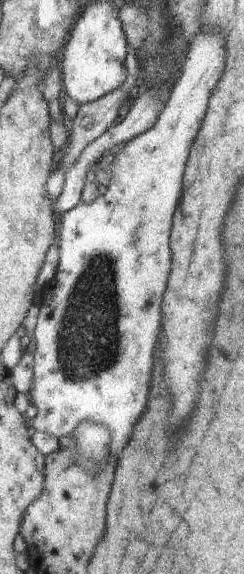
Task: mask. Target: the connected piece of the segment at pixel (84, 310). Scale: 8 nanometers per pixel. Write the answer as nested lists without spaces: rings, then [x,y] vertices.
[[[200,32],[189,42],[189,48],[183,65],[181,66],[181,74],[175,80],[171,87],[169,98],[164,102],[162,110],[158,114],[158,119],[152,128],[146,130],[143,134],[128,140],[126,144],[120,146],[116,151],[116,156],[110,164],[110,182],[108,186],[103,188],[99,197],[90,202],[90,204],[79,203],[71,210],[68,210],[60,220],[60,234],[58,243],[59,246],[59,262],[54,272],[54,278],[50,283],[41,286],[38,293],[38,308],[39,315],[34,329],[33,339],[36,342],[36,349],[33,354],[34,362],[34,385],[28,395],[31,404],[36,407],[38,414],[29,422],[33,432],[46,432],[57,439],[68,437],[68,434],[74,433],[74,428],[82,422],[96,422],[110,432],[110,455],[120,456],[122,450],[126,448],[126,444],[130,442],[130,436],[134,432],[136,422],[140,420],[140,416],[144,414],[146,406],[148,406],[148,398],[150,398],[150,380],[152,380],[152,368],[154,368],[154,348],[156,348],[156,340],[160,334],[160,324],[162,324],[162,312],[160,312],[160,302],[162,302],[162,294],[166,288],[166,280],[170,274],[170,228],[172,228],[172,216],[178,208],[180,202],[180,194],[182,194],[182,176],[184,176],[184,166],[186,166],[186,158],[190,152],[190,146],[194,142],[194,136],[202,124],[204,112],[208,108],[208,100],[210,94],[216,86],[216,80],[222,76],[224,70],[224,50],[222,50],[222,36],[212,34],[212,32]]]

